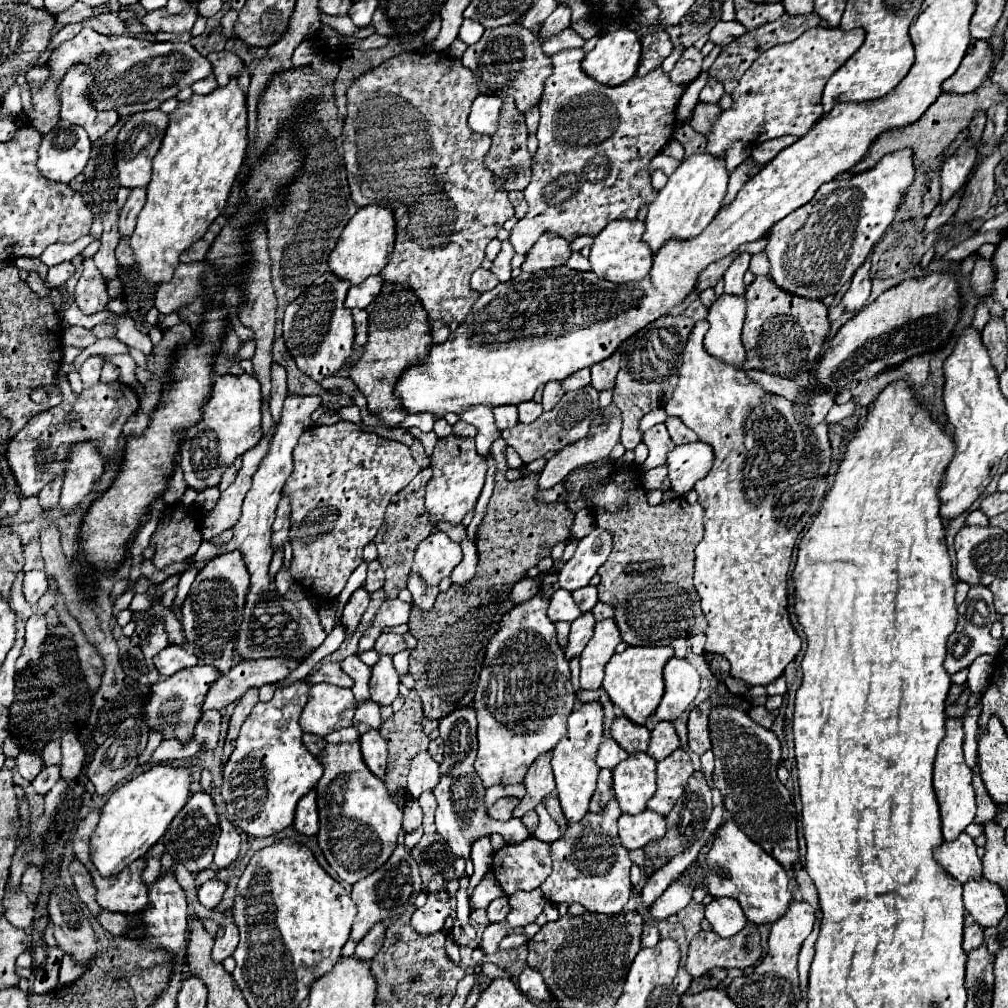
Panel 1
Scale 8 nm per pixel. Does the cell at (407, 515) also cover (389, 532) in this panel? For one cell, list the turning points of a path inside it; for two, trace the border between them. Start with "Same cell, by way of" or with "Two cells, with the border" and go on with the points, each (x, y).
Same cell, by way of (398, 525)

